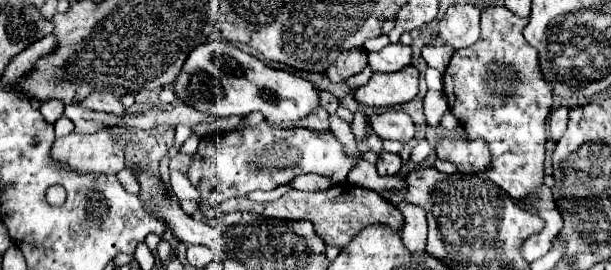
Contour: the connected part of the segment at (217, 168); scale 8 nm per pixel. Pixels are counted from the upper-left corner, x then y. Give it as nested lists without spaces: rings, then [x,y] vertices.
[[[256,125],[222,133],[216,139],[202,139],[198,151],[192,155],[188,179],[200,193],[200,209],[204,209],[206,217],[216,217],[218,203],[230,197],[246,195],[246,181],[250,191],[268,191],[278,185],[286,185],[302,173],[318,173],[330,177],[334,183],[344,183],[356,161],[358,157],[348,157],[344,153],[332,131],[316,131],[306,127],[260,129],[260,125]]]

